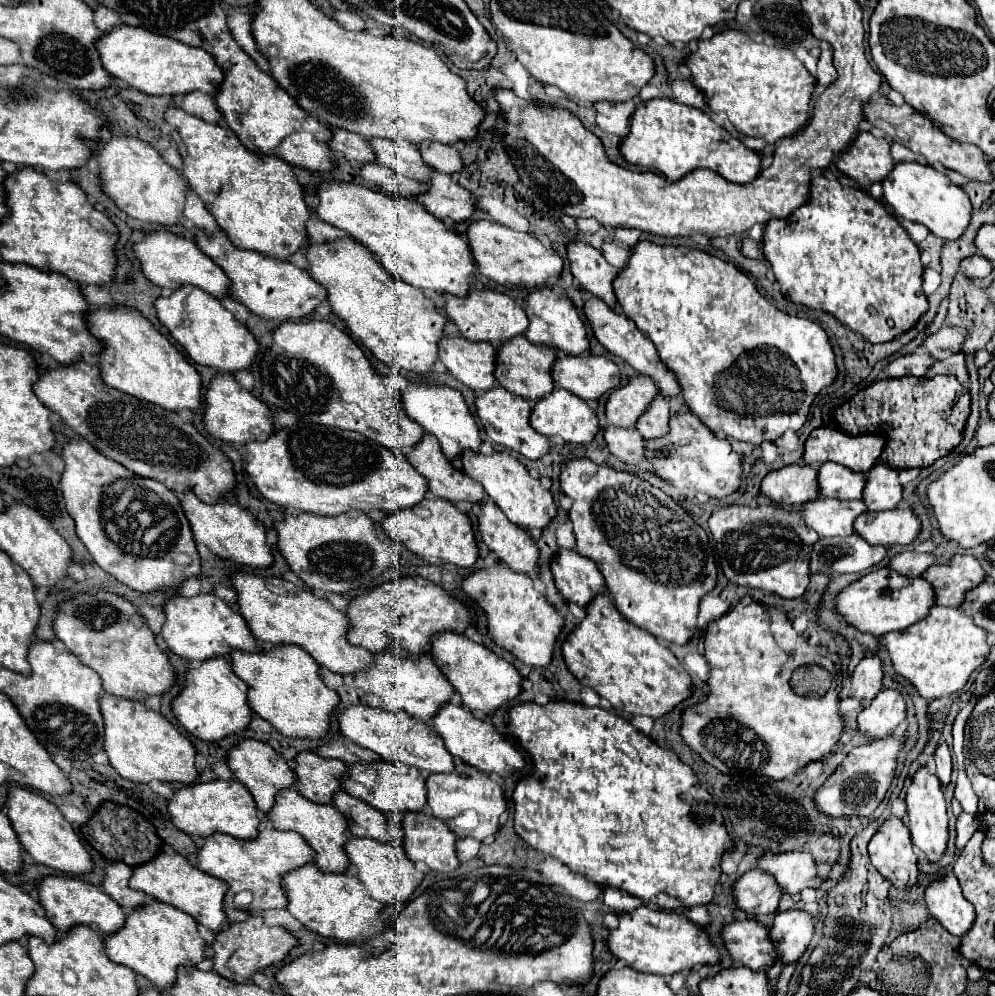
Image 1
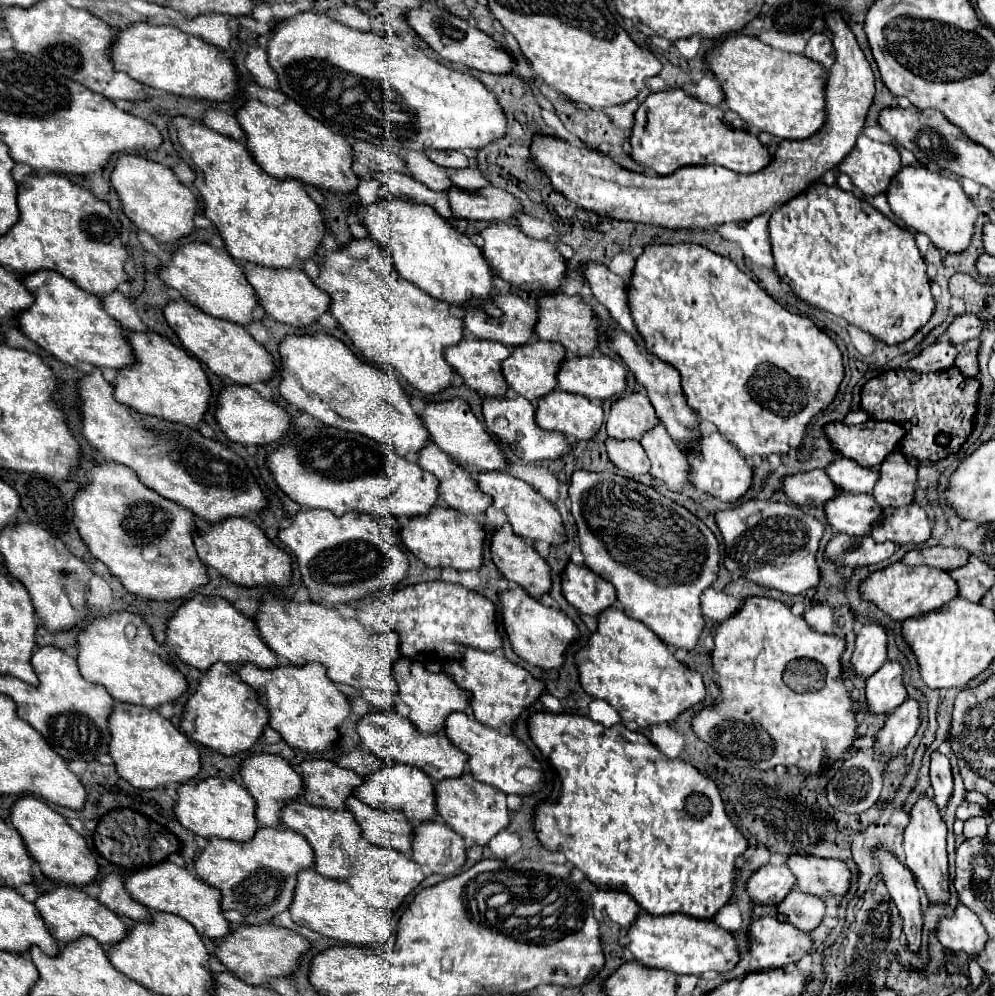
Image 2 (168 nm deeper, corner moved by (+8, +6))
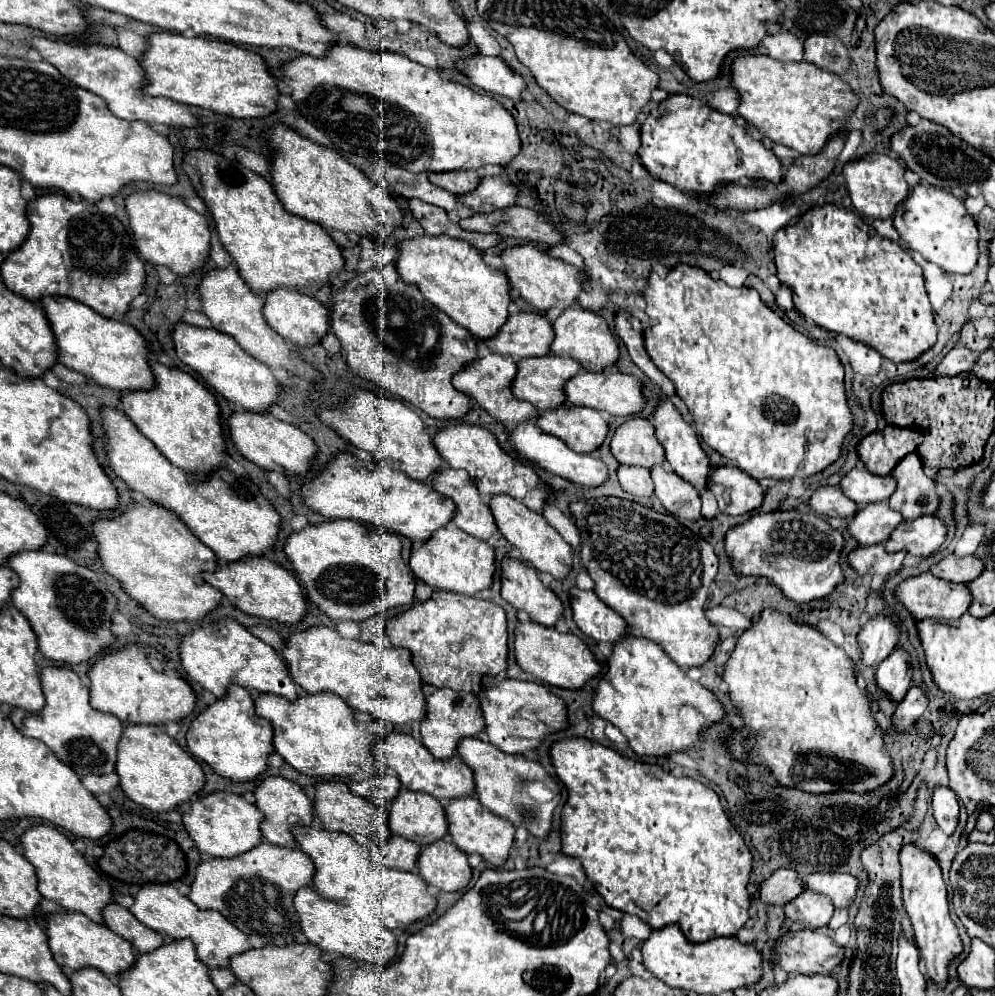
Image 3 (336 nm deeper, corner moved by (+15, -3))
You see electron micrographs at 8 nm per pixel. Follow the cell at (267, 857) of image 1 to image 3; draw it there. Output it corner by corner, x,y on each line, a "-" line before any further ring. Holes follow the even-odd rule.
261,842
259,846
251,848
233,858
209,858
197,866
195,880
191,884
189,898
199,908
211,908
221,912
233,926
237,926
245,934
257,934
271,944
291,944
297,936
297,912
293,908
293,896
299,888
309,886
315,874
313,860
299,848
283,848
269,842

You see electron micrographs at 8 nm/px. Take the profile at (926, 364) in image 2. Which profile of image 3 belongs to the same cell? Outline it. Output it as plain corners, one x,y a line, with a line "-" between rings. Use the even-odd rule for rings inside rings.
957,344
951,352
943,356
943,360
933,370
933,376
957,376
961,372
973,370
973,362
977,360
977,354
967,350
965,346

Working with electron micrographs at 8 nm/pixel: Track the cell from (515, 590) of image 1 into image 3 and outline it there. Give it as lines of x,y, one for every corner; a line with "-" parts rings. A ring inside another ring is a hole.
519,620
513,634
515,634
515,658
521,670
533,674
535,678
547,684
577,690
583,688
583,684
599,672
599,664
591,654
591,650
571,632
557,632
555,628
541,626
533,620
529,622

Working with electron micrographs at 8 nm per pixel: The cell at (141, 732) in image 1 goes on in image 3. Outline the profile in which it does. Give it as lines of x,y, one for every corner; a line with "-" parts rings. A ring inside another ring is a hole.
151,724
123,728
115,772
119,774
119,786
125,796
153,812
173,810
197,794
205,784
205,774
197,760
193,760
163,728

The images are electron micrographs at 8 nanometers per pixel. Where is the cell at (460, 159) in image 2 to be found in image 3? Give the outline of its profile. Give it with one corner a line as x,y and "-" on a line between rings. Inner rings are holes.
451,170
451,172
429,172
429,180
439,186
449,190
451,194
465,194
471,192
477,182
479,174
475,170

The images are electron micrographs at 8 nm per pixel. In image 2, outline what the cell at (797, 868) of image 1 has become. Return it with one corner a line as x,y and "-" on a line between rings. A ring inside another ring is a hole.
792,855
786,859
786,863
796,875
796,887
802,893
812,893
826,899
832,895
844,895
850,889
850,869
844,861

